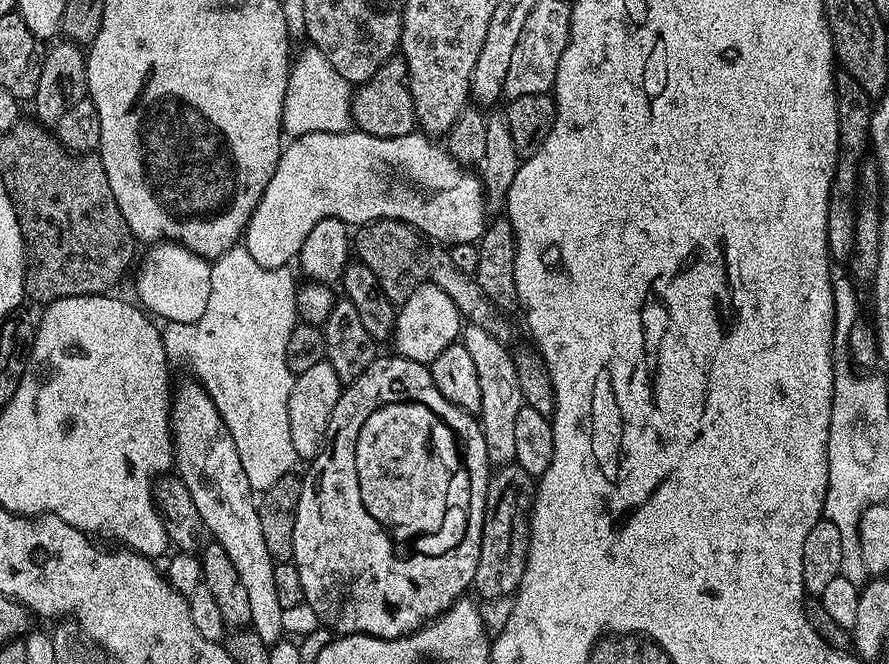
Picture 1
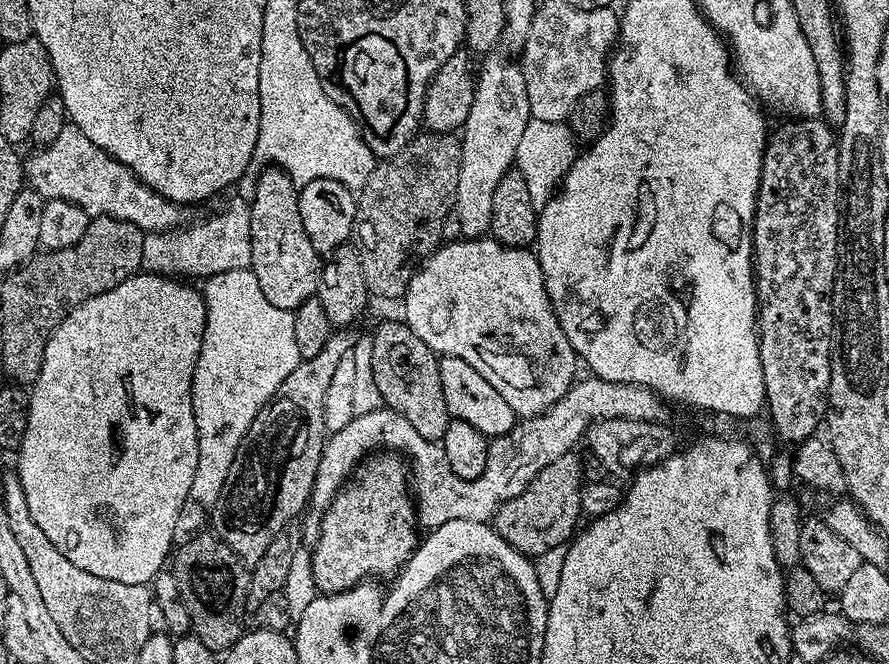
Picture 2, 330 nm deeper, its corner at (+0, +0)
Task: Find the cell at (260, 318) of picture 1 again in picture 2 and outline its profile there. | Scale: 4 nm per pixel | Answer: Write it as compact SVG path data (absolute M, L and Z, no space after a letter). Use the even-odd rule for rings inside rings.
M251 267L228 270L226 273L207 277L202 284L202 295L206 306L206 326L192 379L192 409L198 434L198 466L194 470L191 499L214 506L222 494L238 446L242 438L246 438L246 430L250 430L254 418L271 402L282 382L286 382L286 374L294 370L301 358L298 346L294 343L292 312L270 306Z

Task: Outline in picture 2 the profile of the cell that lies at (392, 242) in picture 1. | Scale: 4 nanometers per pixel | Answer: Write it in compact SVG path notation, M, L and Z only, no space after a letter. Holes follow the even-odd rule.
M425 131L397 156L381 159L363 188L359 189L354 247L360 253L362 274L366 277L369 297L381 296L384 300L399 301L411 286L413 276L421 265L440 247L442 222L453 215L456 207L458 170L462 166L460 142L461 137L451 132Z

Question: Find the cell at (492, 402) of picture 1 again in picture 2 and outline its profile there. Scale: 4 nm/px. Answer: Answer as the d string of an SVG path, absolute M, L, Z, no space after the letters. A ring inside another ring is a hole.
M488 54L483 57L484 66L481 70L479 68L474 82L474 102L462 129L462 166L458 170L454 214L462 222L460 234L465 240L479 240L491 233L494 190L513 167L518 141L521 140L528 121L532 119L530 102L526 98L524 71L515 59L507 55L496 55Z

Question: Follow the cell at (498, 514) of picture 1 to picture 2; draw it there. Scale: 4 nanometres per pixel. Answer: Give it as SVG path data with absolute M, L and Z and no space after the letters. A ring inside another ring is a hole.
M575 451L562 454L562 458L558 458L558 462L546 466L546 470L542 470L537 474L534 482L522 494L510 498L496 511L494 517L496 532L502 540L510 546L514 546L514 550L518 550L523 556L535 558L546 554L546 550L551 550L564 544L567 545L573 539L574 533L577 531L576 523L582 520L580 489L582 481L585 479L584 472L580 469L580 460L576 455Z

